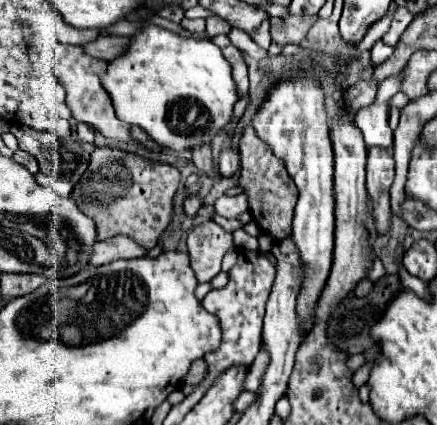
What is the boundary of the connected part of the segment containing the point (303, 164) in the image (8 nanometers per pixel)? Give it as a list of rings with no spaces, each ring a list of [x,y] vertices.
[[[297,76],[293,80],[275,86],[269,92],[265,104],[255,114],[253,128],[257,136],[269,144],[273,154],[285,160],[285,166],[299,188],[299,202],[293,218],[293,240],[299,248],[305,266],[305,282],[297,306],[299,318],[305,322],[309,318],[315,318],[315,306],[331,270],[333,228],[335,228],[333,148],[329,142],[325,96],[319,82],[315,82],[313,76]]]

